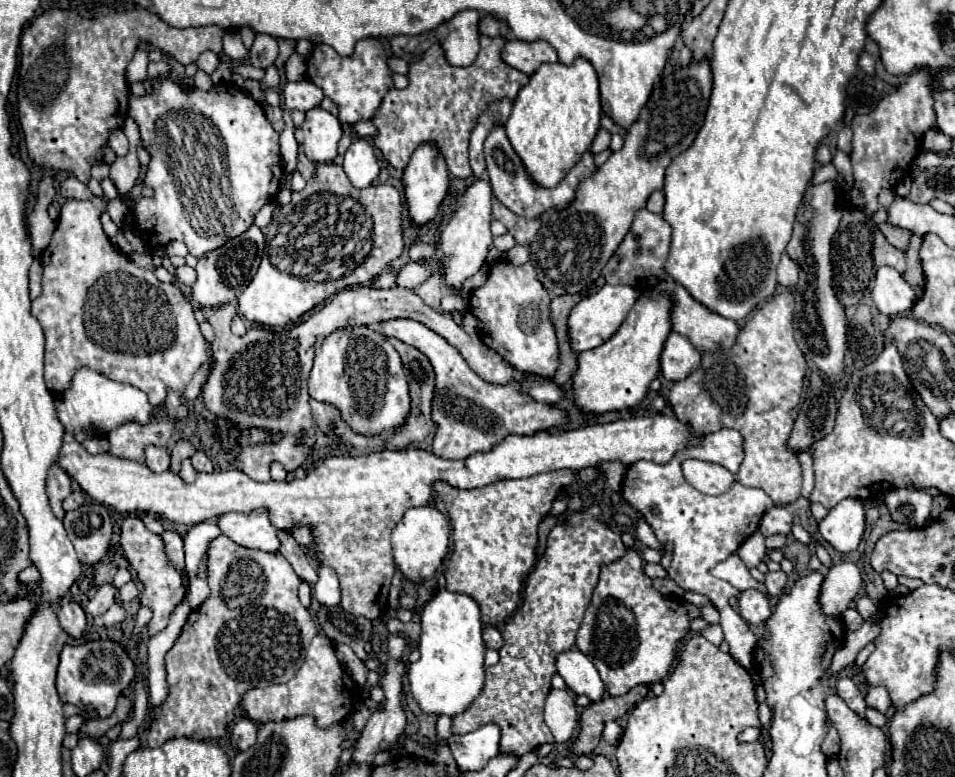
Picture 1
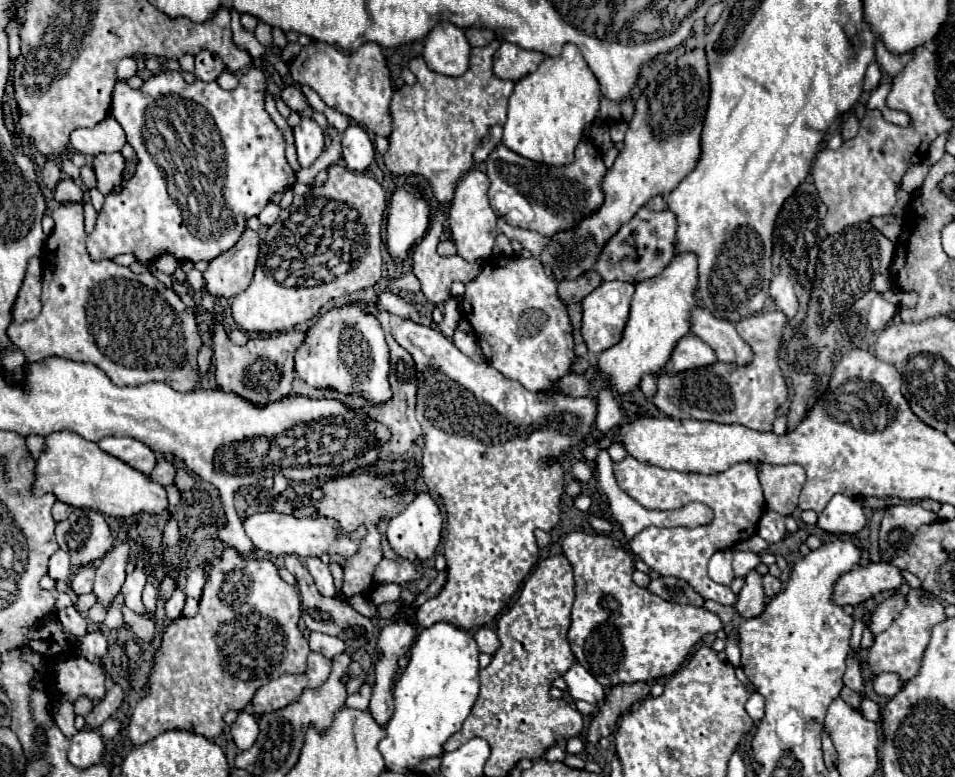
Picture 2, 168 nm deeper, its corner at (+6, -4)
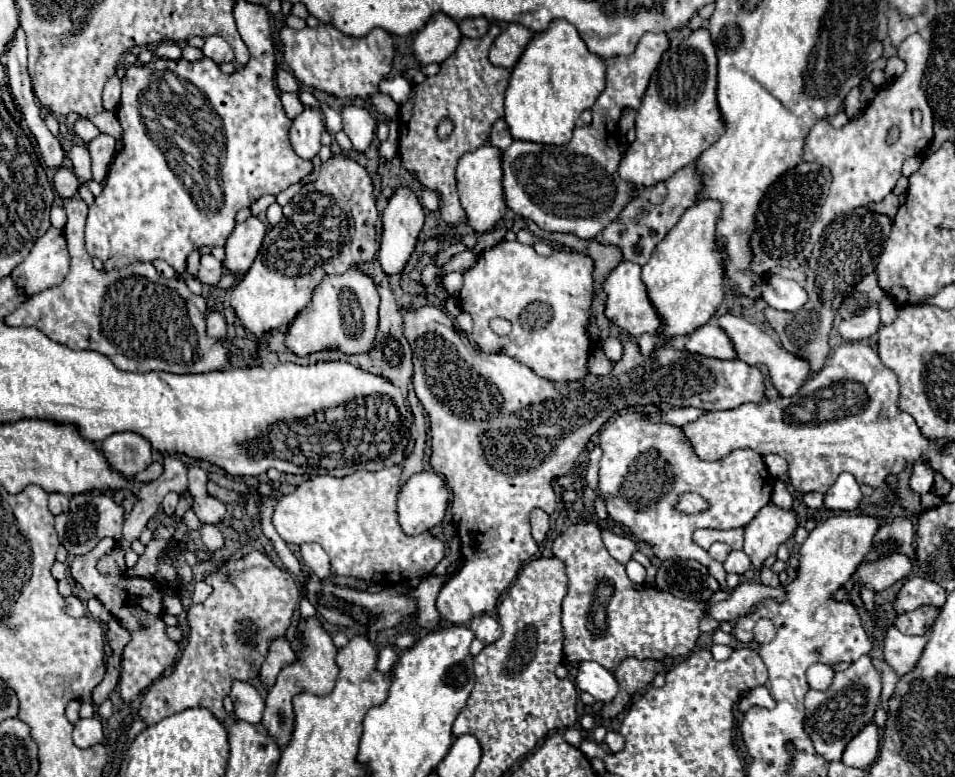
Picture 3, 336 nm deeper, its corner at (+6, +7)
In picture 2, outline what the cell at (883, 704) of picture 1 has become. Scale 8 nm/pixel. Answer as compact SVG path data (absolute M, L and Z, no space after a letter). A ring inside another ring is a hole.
M881 674L875 678L873 682L873 690L879 694L879 696L885 696L885 698L891 698L899 692L901 688L901 682L897 678L897 674Z

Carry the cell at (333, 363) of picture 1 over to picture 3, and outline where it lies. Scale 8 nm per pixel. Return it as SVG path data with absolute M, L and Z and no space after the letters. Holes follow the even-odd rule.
M357 265L343 275L325 275L321 285L313 291L309 305L295 317L285 333L285 345L295 355L303 357L313 351L339 349L343 353L365 353L373 347L377 333L379 293L369 275Z

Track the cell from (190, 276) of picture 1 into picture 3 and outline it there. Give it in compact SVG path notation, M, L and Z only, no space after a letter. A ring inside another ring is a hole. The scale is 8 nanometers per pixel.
M203 255L197 279L201 283L205 283L205 285L217 287L217 283L221 281L221 277L223 277L223 263L217 261L213 255Z

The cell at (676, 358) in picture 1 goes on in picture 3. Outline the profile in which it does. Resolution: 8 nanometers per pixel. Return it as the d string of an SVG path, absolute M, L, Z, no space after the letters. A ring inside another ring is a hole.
M707 323L697 331L693 331L689 335L685 349L705 357L715 357L715 359L737 359L737 353L733 349L733 343L729 341L729 335L715 323Z

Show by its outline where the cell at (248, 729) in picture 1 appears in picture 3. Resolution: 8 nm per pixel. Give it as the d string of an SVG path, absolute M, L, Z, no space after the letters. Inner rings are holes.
M233 681L231 693L229 693L237 719L243 719L247 723L261 723L265 701L261 699L259 691L245 681Z

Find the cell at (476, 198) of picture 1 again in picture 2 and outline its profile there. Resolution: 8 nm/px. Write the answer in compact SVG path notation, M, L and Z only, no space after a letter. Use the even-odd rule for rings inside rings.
M471 170L457 186L455 196L451 200L449 208L449 228L451 228L451 242L457 248L457 256L463 260L483 260L491 256L491 248L495 242L495 236L499 234L495 222L497 214L491 210L487 200L489 190L489 178L481 170Z

